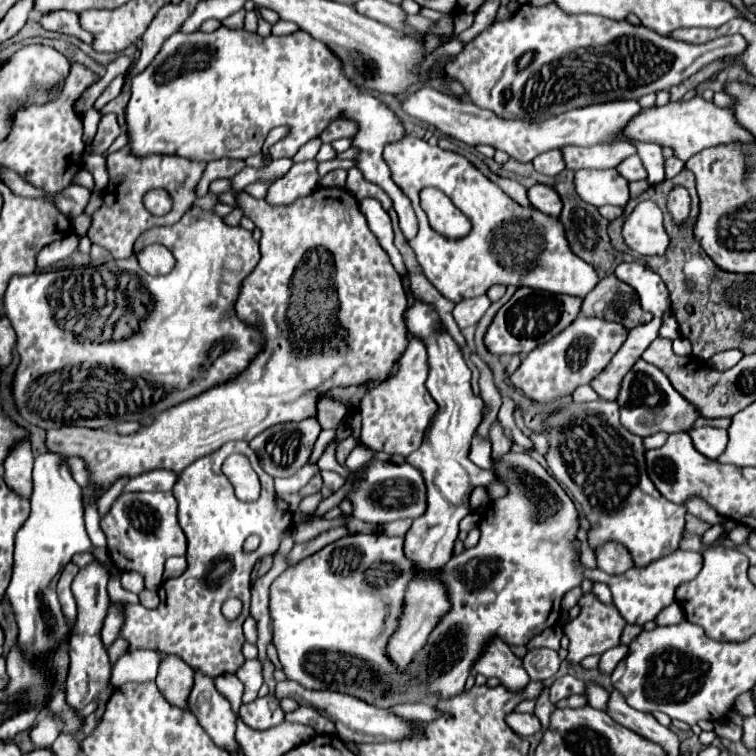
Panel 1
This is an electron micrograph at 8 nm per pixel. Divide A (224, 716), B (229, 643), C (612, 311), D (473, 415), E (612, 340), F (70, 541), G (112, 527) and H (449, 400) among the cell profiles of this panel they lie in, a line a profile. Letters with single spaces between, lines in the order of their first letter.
A
B
C
D H
E
F
G

